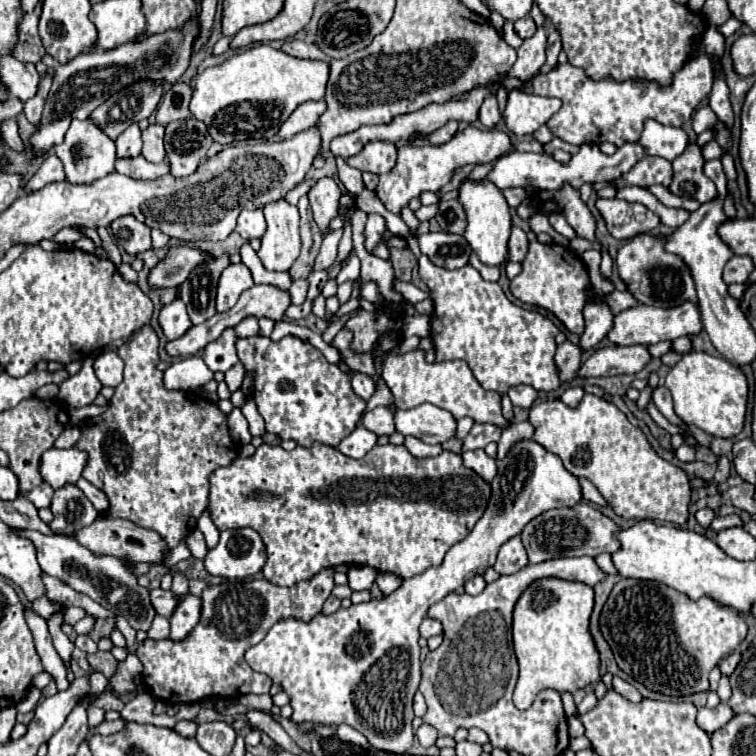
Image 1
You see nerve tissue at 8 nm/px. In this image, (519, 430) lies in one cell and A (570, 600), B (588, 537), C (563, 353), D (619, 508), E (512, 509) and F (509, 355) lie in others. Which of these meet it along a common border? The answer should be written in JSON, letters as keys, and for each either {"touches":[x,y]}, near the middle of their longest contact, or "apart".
{"A":"apart","B":"apart","C":"apart","D":{"touches":[533,426]},"E":{"touches":[512,446]},"F":"apart"}

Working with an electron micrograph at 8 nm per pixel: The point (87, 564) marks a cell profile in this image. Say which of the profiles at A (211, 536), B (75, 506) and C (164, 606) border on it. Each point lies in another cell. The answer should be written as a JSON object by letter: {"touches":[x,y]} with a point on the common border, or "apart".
{"A":"apart","B":{"touches":[63,534]},"C":{"touches":[151,603]}}

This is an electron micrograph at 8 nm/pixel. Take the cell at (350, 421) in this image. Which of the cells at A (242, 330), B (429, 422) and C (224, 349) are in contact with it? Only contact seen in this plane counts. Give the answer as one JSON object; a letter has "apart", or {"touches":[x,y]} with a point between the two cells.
{"A":{"touches":[247,337]},"B":"apart","C":{"touches":[236,350]}}

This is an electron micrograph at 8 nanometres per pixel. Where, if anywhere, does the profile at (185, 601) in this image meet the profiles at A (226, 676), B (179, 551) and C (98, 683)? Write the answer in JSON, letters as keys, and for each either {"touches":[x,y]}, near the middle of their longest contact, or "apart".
{"A":{"touches":[193,627]},"B":"apart","C":"apart"}

